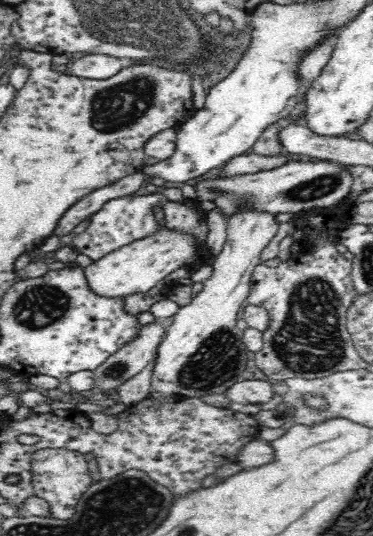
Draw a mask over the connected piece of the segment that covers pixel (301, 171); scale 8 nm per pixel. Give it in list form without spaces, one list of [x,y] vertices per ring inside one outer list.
[[[288,161],[283,167],[272,170],[254,172],[252,174],[236,174],[228,178],[208,178],[194,184],[197,201],[214,200],[216,207],[226,216],[226,224],[232,215],[247,214],[256,211],[257,214],[277,216],[284,212],[301,213],[311,209],[327,208],[337,204],[341,197],[348,194],[352,179],[346,171],[340,170],[340,165],[332,161]]]

